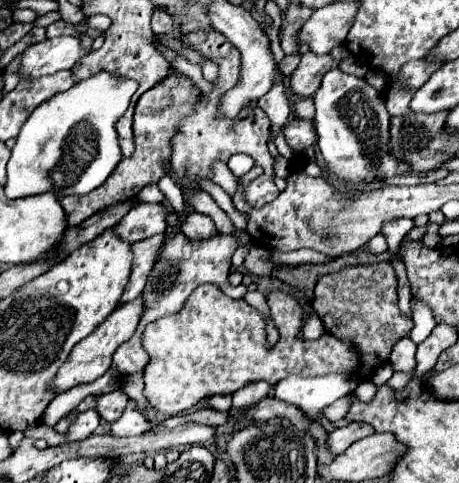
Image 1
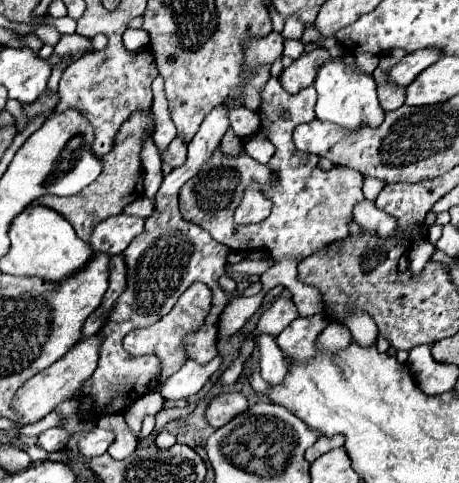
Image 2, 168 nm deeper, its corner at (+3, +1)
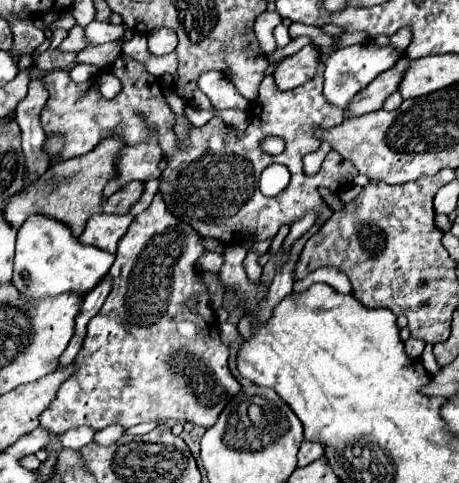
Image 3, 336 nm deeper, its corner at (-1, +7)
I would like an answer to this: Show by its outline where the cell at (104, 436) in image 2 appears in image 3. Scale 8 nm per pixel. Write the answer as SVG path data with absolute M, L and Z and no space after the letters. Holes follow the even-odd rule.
M73 428L65 434L61 434L61 444L65 448L71 448L71 450L81 450L83 446L91 444L95 438L95 430L93 428Z

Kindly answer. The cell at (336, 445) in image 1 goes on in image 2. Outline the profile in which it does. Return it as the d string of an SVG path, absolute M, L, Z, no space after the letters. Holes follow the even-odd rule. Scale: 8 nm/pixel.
M335 436L335 438L319 438L307 452L305 452L305 460L307 462L313 462L317 460L319 456L331 452L333 448L339 448L343 446L343 436Z

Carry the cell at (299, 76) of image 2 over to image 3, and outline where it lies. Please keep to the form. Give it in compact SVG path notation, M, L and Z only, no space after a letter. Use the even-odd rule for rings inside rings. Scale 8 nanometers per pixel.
M313 44L305 46L293 56L287 56L281 60L277 70L273 72L275 84L281 90L293 90L307 80L311 80L321 66L321 52Z

